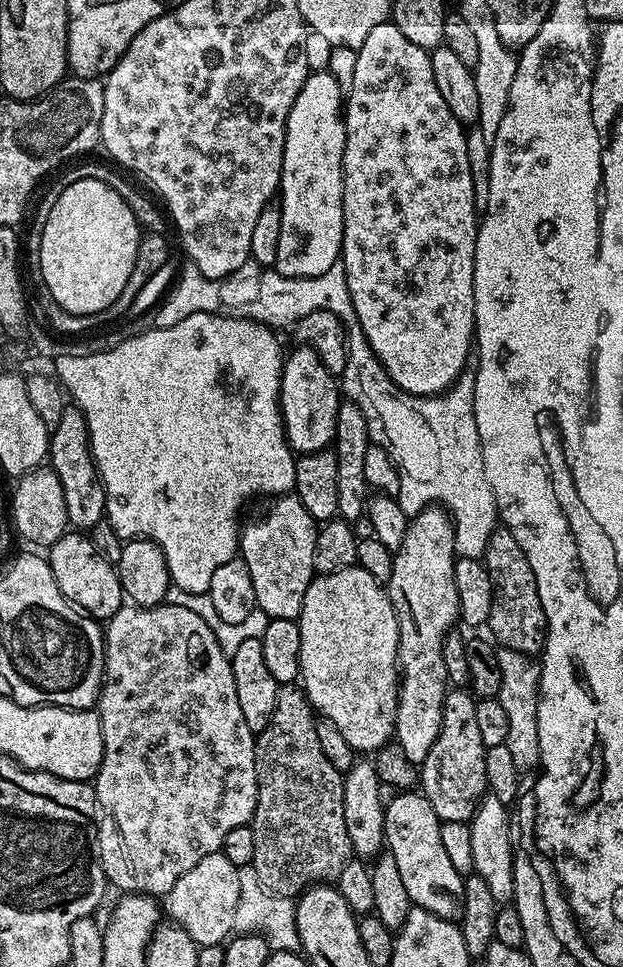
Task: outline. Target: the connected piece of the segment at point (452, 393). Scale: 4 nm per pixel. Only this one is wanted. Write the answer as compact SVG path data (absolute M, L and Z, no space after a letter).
M352 320L352 324L343 324L344 326L344 335L346 337L346 343L348 345L348 361L346 362L345 368L348 370L348 376L352 376L352 380L360 380L360 388L364 388L364 392L368 392L368 396L372 396L372 404L376 404L376 408L380 408L380 416L384 416L384 428L388 428L388 440L392 440L392 452L396 452L396 459L400 460L400 467L398 467L398 471L401 468L404 468L404 505L401 506L402 510L407 514L415 514L420 512L423 508L427 508L432 505L440 505L443 506L448 515L452 517L452 525L454 526L454 530L456 531L456 550L460 556L475 556L477 558L483 557L484 551L486 550L486 542L489 538L491 538L492 533L497 531L498 528L498 513L496 511L496 503L494 502L494 494L490 490L490 486L486 482L486 474L484 473L484 463L482 462L482 446L480 445L480 439L478 438L478 426L474 422L474 382L476 381L475 371L465 370L460 373L460 377L457 378L455 384L452 385L451 388L448 389L447 392L440 393L439 396L415 396L414 394L410 394L406 390L402 390L400 387L395 384L394 381L390 378L390 374L384 369L383 366L380 365L380 360L376 357L372 352L372 347L368 345L368 339L364 337L364 331L362 330L362 326L358 322L358 320Z

